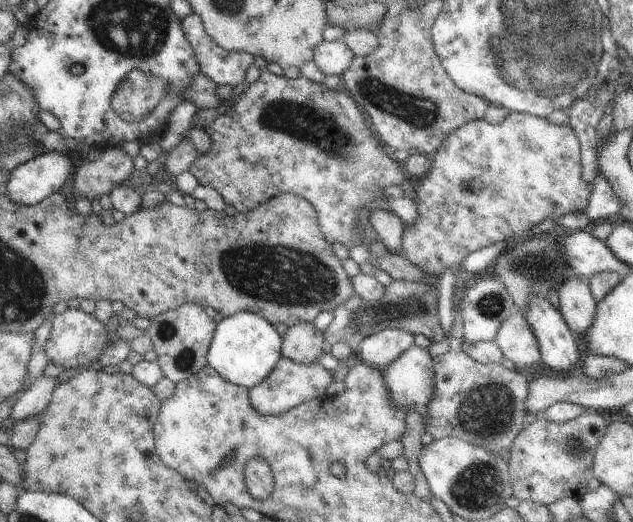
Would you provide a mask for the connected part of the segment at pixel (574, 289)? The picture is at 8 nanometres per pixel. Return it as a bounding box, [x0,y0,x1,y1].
[558,276,597,335]

